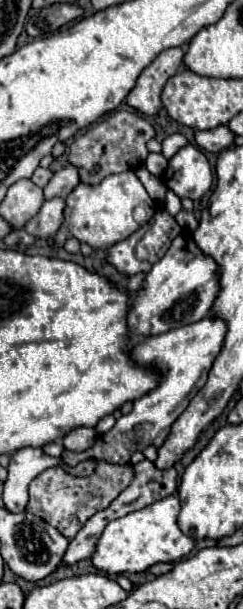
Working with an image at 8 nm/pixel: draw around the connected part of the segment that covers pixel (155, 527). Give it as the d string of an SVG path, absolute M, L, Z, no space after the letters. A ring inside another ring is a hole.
M166 496L158 502L148 504L142 510L130 512L122 518L108 522L92 556L94 566L114 576L124 572L138 574L156 562L178 562L194 548L194 540L182 534L182 530L176 524L178 512L180 512L180 500L176 496Z

